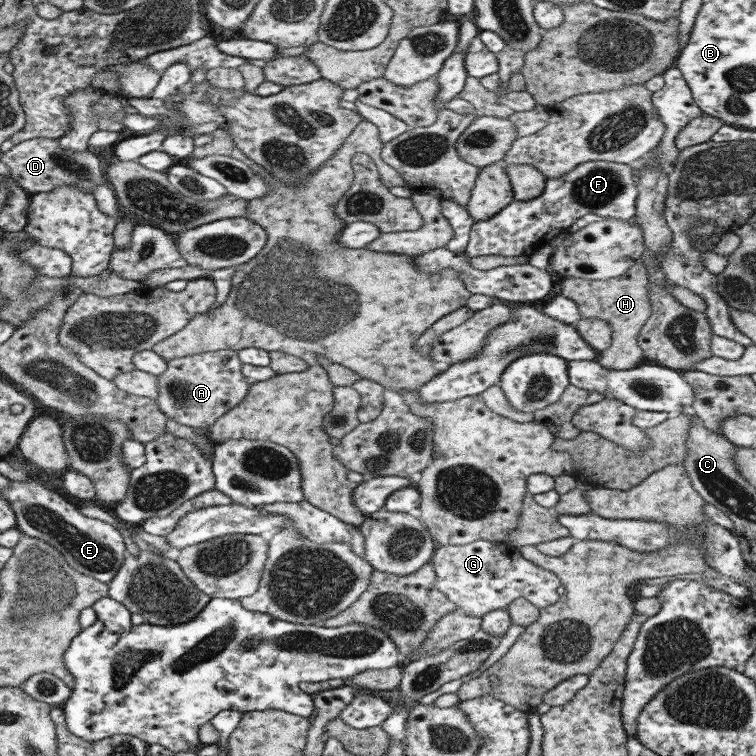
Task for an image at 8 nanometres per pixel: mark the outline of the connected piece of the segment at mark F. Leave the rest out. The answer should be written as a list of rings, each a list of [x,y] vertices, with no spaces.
[[[607,161],[580,164],[564,176],[546,179],[545,189],[538,198],[524,202],[513,201],[501,208],[496,216],[475,222],[464,253],[468,257],[531,255],[586,214],[596,214],[608,219],[632,220],[636,214],[639,193],[637,184],[629,165]]]

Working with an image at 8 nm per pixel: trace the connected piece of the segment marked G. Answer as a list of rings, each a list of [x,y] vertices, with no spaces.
[[[480,539],[463,545],[439,545],[433,550],[431,564],[434,566],[436,574],[436,589],[444,594],[450,603],[456,605],[457,609],[464,611],[468,616],[480,618],[488,612],[507,609],[514,600],[520,598],[526,599],[528,603],[540,610],[552,607],[560,600],[558,588],[561,586],[561,581],[556,573],[544,570],[544,568],[540,568],[540,565],[524,560],[518,548],[512,547],[506,542],[498,543],[496,539]]]

